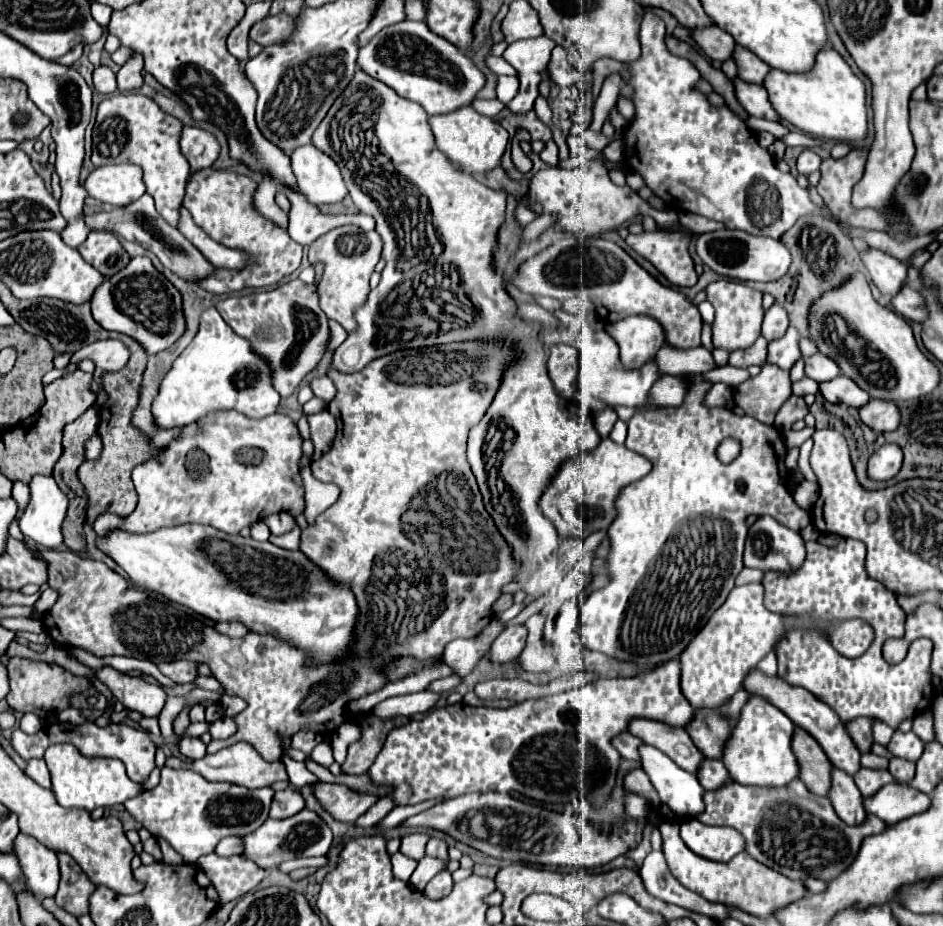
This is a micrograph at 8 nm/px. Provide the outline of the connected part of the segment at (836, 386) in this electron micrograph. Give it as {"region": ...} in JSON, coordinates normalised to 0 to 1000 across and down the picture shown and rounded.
{"region":[[[896,405],[875,411],[875,414],[869,414],[869,424],[879,435],[896,435],[902,440],[913,440],[922,431],[922,427],[915,420],[911,420],[911,416]]]}

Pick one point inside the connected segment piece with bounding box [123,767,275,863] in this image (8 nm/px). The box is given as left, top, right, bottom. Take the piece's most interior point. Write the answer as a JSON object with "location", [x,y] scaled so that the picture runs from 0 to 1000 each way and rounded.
{"location":[205,879]}

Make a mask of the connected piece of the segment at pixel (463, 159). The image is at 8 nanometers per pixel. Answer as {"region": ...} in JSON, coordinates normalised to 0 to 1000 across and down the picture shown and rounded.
{"region":[[[495,113],[493,118],[485,118],[480,122],[474,124],[459,124],[455,126],[455,135],[457,141],[461,146],[463,159],[493,187],[497,189],[506,189],[506,187],[519,187],[521,183],[529,180],[531,170],[538,161],[538,141],[523,129],[506,122],[499,113]]]}

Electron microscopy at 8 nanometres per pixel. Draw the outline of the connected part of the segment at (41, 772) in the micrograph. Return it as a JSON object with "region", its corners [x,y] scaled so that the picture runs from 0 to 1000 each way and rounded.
{"region":[[[31,822],[27,835],[35,843],[39,843],[39,848],[43,848],[46,852],[54,852],[54,837],[52,837],[52,830],[50,830],[48,822]]]}

